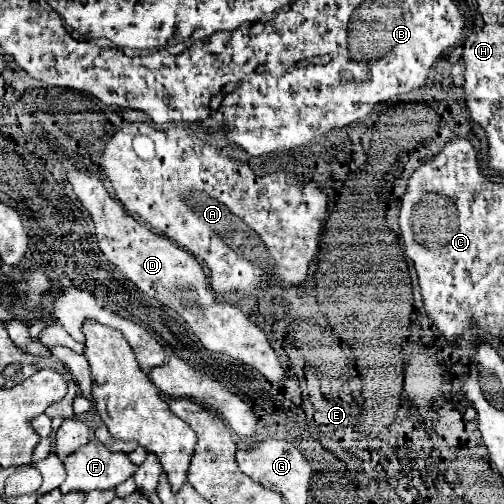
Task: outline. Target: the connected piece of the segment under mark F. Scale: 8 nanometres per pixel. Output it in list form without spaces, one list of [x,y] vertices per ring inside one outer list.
[[[90,440],[86,446],[78,448],[76,454],[70,456],[68,462],[64,462],[66,466],[66,480],[60,486],[60,492],[70,492],[70,490],[78,490],[78,492],[90,492],[90,490],[112,490],[116,488],[120,482],[128,480],[134,472],[136,472],[136,464],[128,458],[126,452],[110,452],[104,444],[100,444],[98,440]]]

